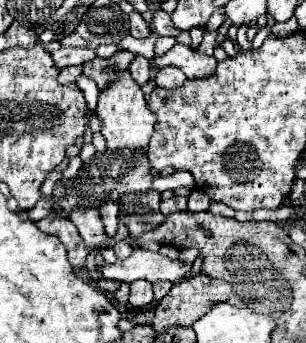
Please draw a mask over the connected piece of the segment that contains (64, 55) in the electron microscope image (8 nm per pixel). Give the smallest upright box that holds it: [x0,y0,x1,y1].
[52,48,96,68]

